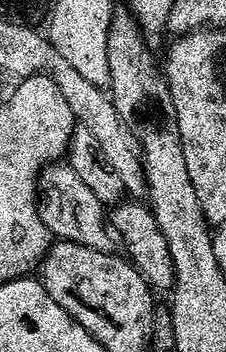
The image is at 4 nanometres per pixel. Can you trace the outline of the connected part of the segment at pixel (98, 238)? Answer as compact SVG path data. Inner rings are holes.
M68 163L45 166L37 178L37 191L37 210L41 222L49 228L54 238L79 243L95 251L114 252L115 237L109 227L106 206L95 195L95 191L91 191L91 187L87 187L87 183L83 183L83 179L75 175Z

